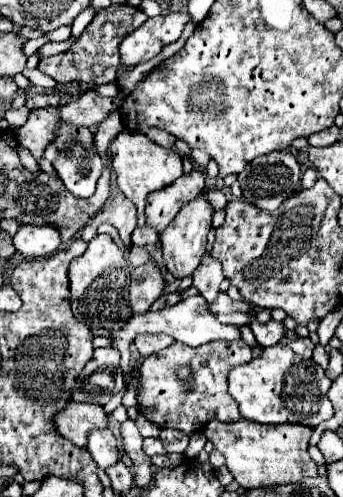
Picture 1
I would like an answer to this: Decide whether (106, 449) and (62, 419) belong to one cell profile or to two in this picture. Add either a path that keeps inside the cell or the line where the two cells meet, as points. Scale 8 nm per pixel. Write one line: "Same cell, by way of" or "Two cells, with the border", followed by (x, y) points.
Two cells, with the border (86, 447), (88, 441), (88, 434), (92, 430), (109, 428)

